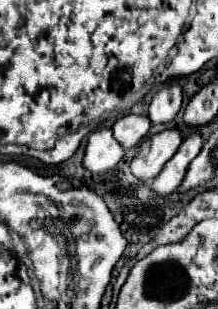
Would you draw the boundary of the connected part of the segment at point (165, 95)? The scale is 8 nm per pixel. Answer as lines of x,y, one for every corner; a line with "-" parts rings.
169,85
163,87
151,101
149,105
149,119
153,125
169,123
177,117
181,109
181,87
179,85

